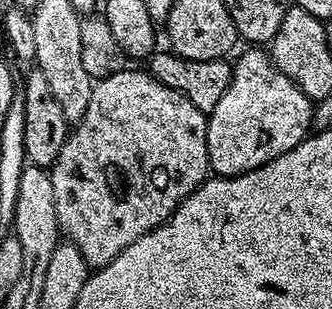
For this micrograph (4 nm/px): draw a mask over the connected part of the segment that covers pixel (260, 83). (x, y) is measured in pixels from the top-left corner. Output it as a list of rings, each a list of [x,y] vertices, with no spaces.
[[[247,48],[247,51],[244,52],[243,55],[240,56],[239,59],[234,59],[233,62],[233,73],[231,76],[231,84],[227,91],[225,92],[225,96],[221,96],[221,100],[217,100],[217,104],[213,108],[213,112],[209,115],[207,115],[207,165],[209,167],[210,173],[212,175],[221,177],[221,178],[232,178],[233,176],[241,176],[242,174],[248,174],[253,168],[261,168],[266,164],[269,160],[273,160],[277,156],[281,156],[282,154],[288,154],[290,150],[293,148],[297,148],[297,144],[301,144],[303,142],[303,139],[308,137],[309,129],[312,127],[313,124],[313,103],[310,98],[307,98],[305,96],[305,92],[301,92],[301,88],[297,88],[297,84],[293,84],[293,80],[289,80],[289,76],[285,76],[282,74],[278,68],[275,67],[275,65],[271,62],[271,56],[270,53],[266,49],[263,48]]]

